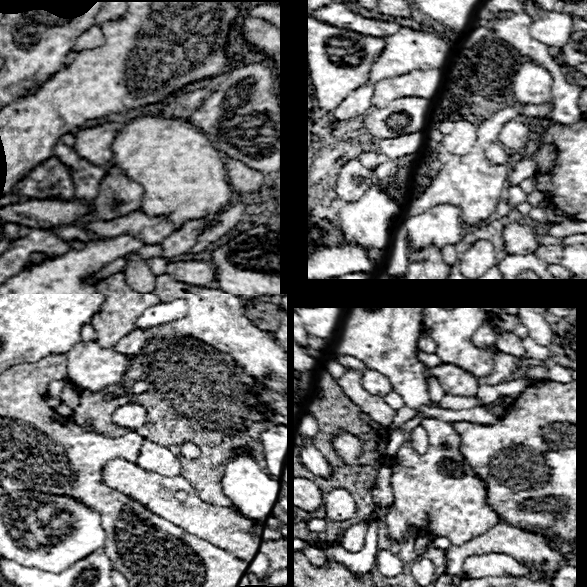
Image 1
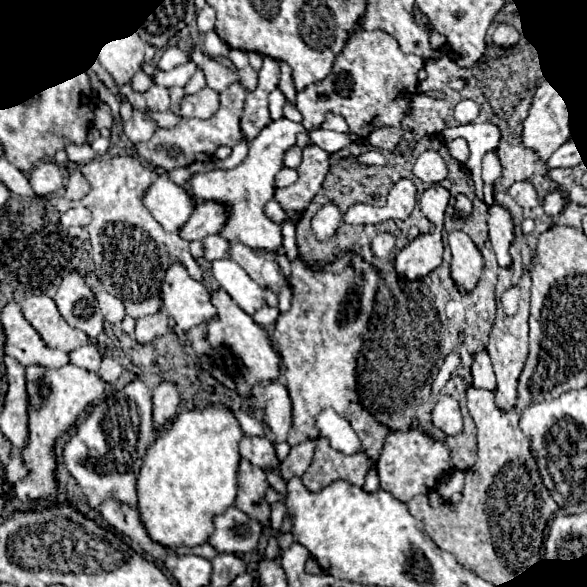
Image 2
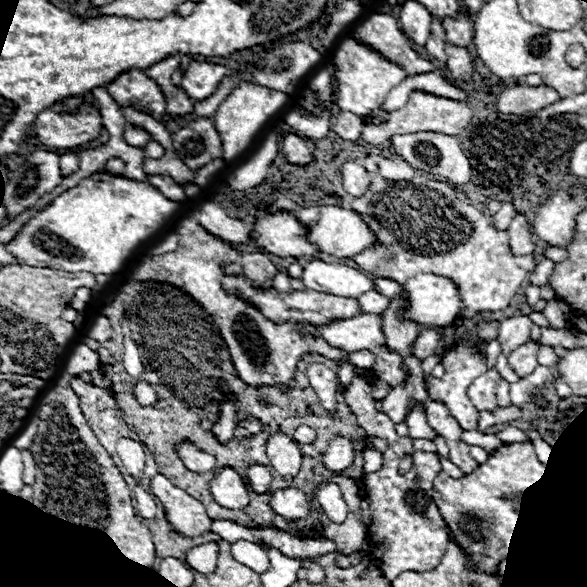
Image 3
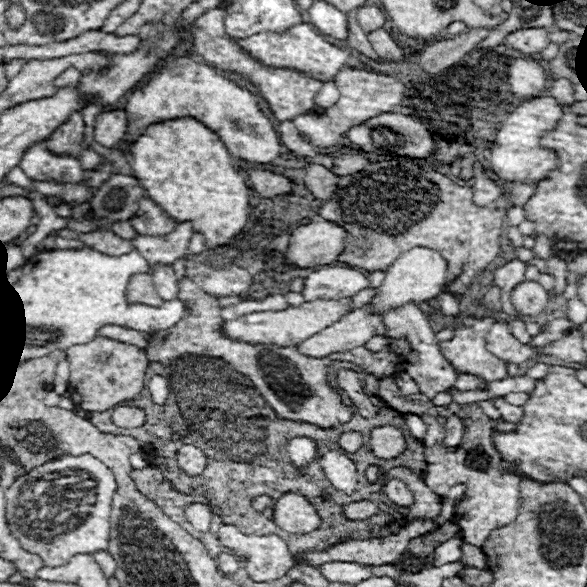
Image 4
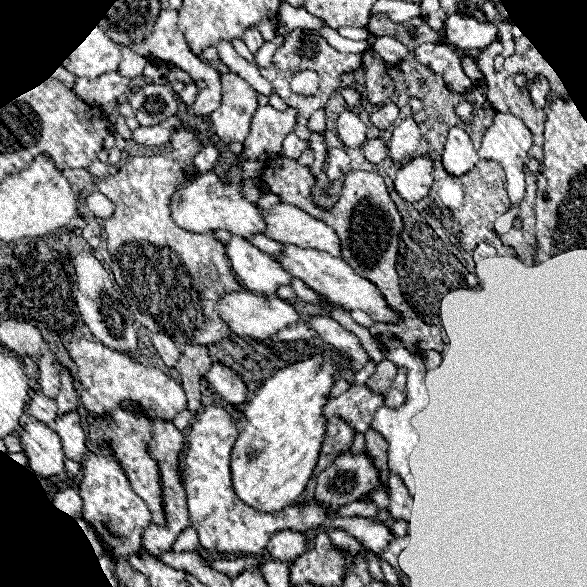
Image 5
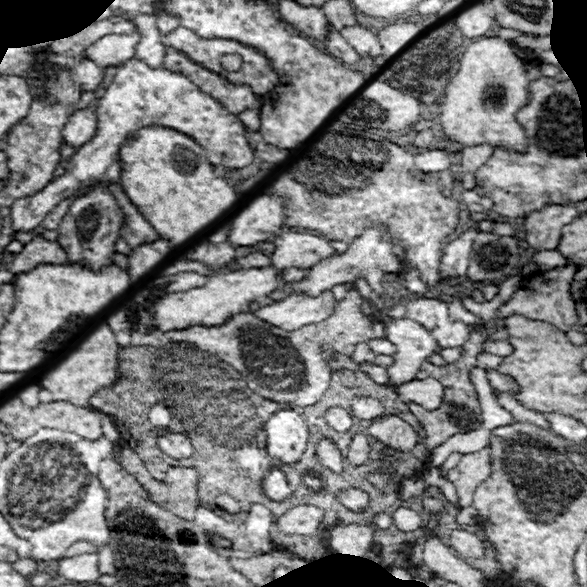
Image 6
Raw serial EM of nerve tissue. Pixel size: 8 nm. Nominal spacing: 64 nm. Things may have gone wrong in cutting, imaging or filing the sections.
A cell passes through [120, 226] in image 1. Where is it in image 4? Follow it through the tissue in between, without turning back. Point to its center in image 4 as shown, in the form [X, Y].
[150, 221]

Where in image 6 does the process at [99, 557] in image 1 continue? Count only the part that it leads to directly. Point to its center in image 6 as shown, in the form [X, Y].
[79, 568]

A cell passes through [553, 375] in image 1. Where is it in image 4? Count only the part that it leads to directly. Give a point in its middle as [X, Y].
[586, 376]

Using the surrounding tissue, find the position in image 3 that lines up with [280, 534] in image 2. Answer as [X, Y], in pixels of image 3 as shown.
[165, 170]

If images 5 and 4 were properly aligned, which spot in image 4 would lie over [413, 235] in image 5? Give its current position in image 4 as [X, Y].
[261, 420]

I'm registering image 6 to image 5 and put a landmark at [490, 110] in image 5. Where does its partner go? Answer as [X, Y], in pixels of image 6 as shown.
[289, 538]

